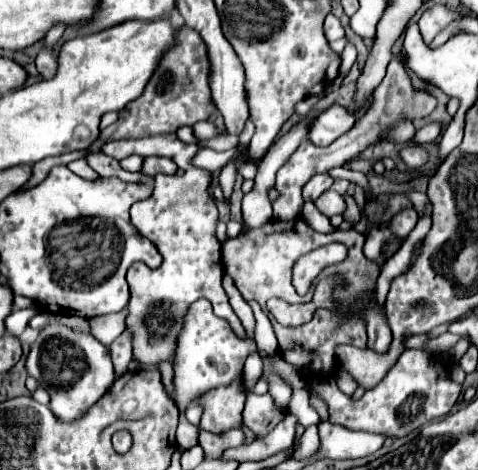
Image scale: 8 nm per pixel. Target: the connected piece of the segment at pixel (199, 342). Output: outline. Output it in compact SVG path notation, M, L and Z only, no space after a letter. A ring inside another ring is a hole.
M199 299L189 307L183 331L181 331L179 341L177 341L175 367L173 367L177 405L179 405L179 411L181 411L179 427L177 427L177 445L179 445L181 451L191 449L191 447L197 445L197 427L191 425L183 417L183 411L201 393L205 393L205 391L209 391L213 387L229 385L241 373L243 363L245 363L245 359L247 359L247 355L251 351L253 351L253 343L249 339L245 339L245 341L237 339L237 335L233 333L231 325L225 319L221 319L221 317L217 317L213 313L209 301Z

